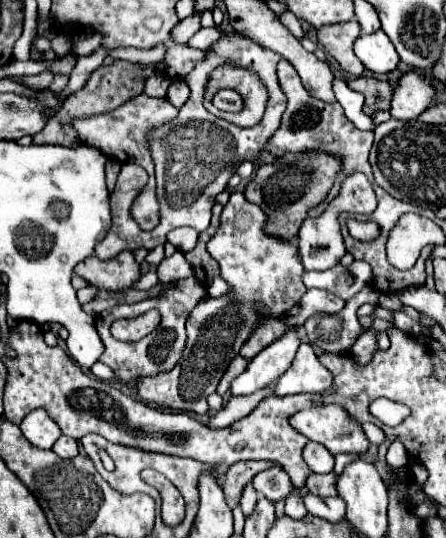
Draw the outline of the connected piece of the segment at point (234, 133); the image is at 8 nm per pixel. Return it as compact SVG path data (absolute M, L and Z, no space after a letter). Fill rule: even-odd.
M240 34L236 36L222 36L222 42L216 42L212 46L212 54L202 66L194 68L194 74L190 74L188 86L190 86L190 98L186 104L180 108L180 114L174 122L168 122L166 126L160 126L158 130L150 132L150 148L152 148L152 158L158 170L158 204L160 204L160 224L150 230L142 232L136 222L132 222L130 208L124 204L124 194L110 194L110 208L112 208L112 226L102 242L98 242L94 256L100 260L110 260L116 254L128 250L136 252L138 248L152 250L158 244L166 242L166 234L178 226L190 226L198 232L204 232L210 226L212 218L212 206L214 206L214 196L220 194L232 174L236 172L238 164L244 160L254 160L262 150L270 134L278 130L282 112L286 110L286 96L282 94L276 78L276 64L280 56L274 54L272 50L262 50L262 46L250 42L248 38L242 38ZM226 64L234 64L246 70L252 70L258 74L260 82L268 90L268 104L264 118L260 124L252 128L240 128L232 124L204 124L204 92L206 84L210 80L210 74Z

